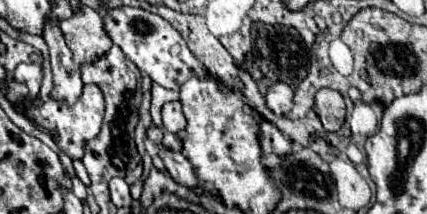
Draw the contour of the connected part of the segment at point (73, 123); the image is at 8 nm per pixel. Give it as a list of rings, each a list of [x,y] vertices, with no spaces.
[[[84,85],[82,97],[76,105],[68,107],[66,103],[58,103],[48,99],[42,107],[32,109],[32,111],[24,111],[26,117],[32,117],[34,121],[38,121],[44,127],[54,127],[58,131],[58,147],[72,159],[80,159],[82,157],[82,147],[86,143],[86,139],[92,139],[94,135],[98,135],[100,125],[102,125],[102,115],[104,115],[104,99],[102,99],[102,91],[96,85]]]

